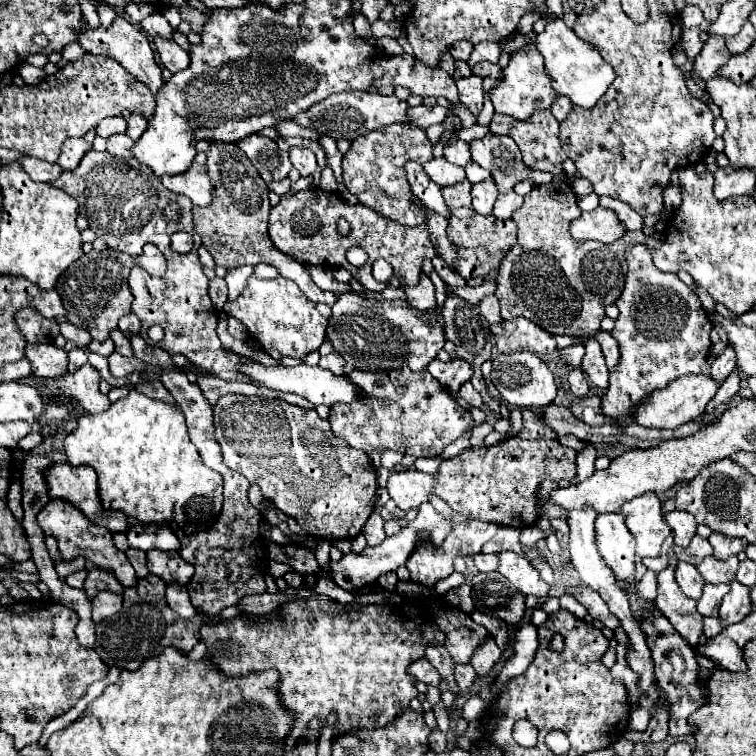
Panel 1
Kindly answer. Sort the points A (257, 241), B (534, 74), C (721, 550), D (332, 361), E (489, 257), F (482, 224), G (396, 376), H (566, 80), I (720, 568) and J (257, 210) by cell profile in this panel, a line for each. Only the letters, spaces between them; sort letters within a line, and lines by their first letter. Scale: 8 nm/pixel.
A J
B
C
D
E F
G
H
I

